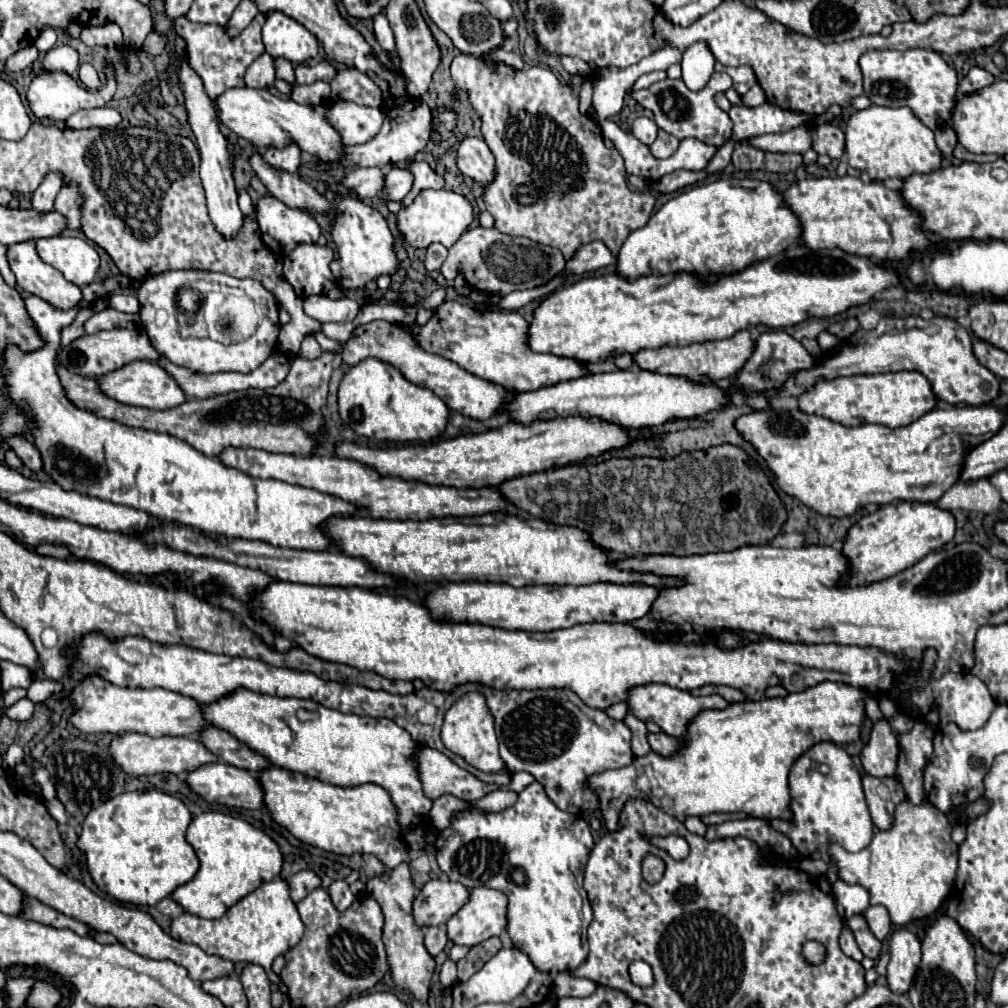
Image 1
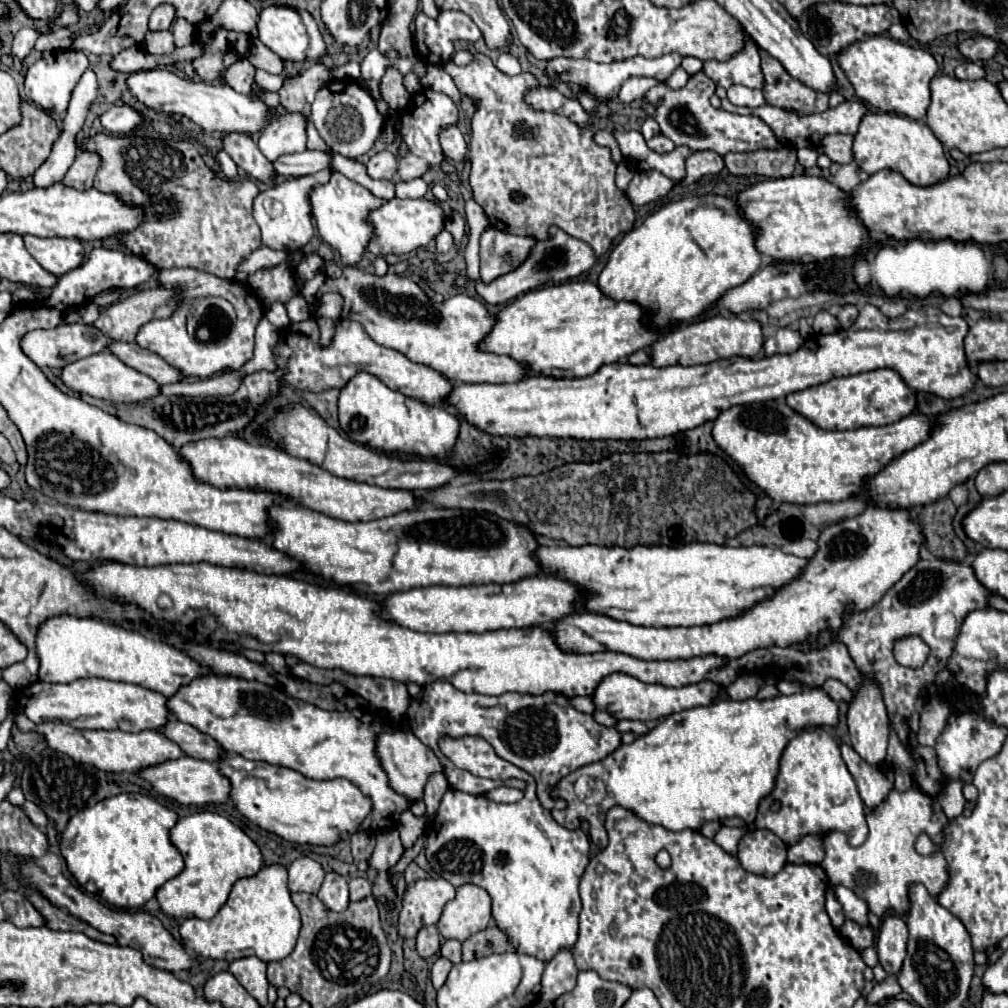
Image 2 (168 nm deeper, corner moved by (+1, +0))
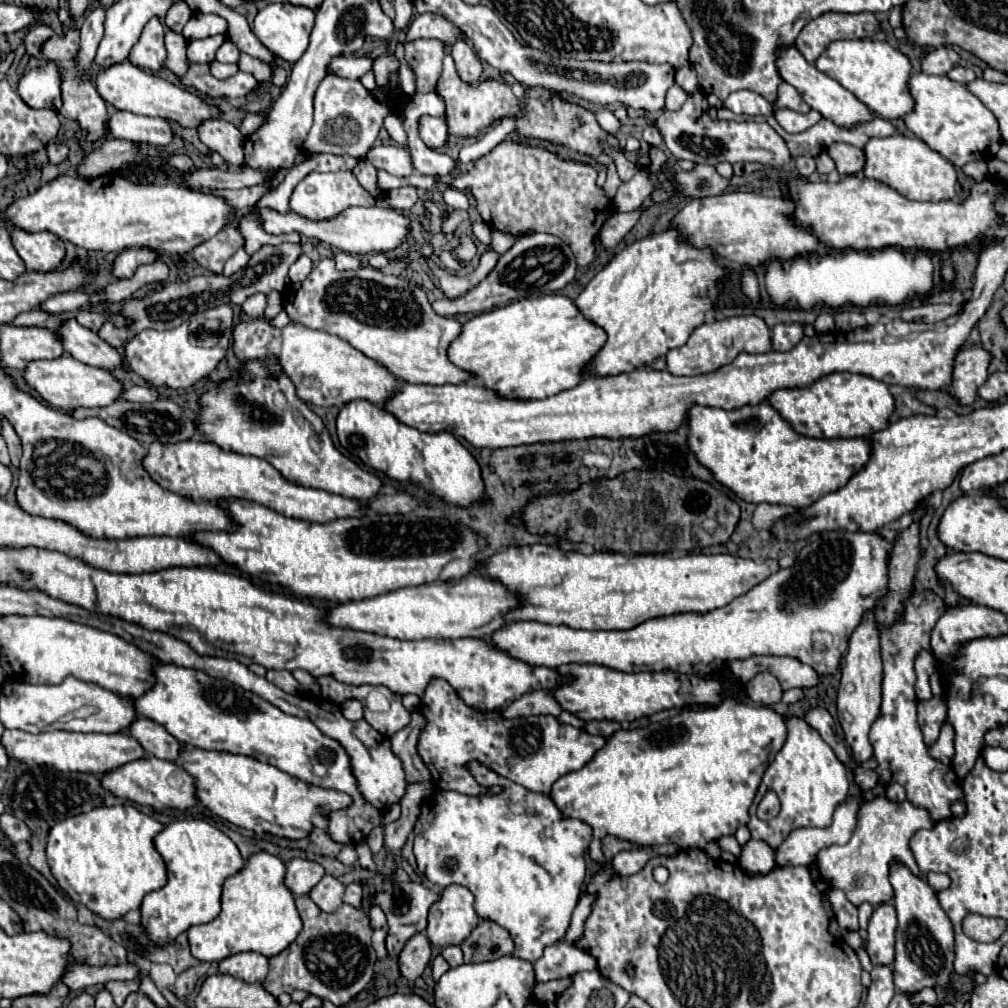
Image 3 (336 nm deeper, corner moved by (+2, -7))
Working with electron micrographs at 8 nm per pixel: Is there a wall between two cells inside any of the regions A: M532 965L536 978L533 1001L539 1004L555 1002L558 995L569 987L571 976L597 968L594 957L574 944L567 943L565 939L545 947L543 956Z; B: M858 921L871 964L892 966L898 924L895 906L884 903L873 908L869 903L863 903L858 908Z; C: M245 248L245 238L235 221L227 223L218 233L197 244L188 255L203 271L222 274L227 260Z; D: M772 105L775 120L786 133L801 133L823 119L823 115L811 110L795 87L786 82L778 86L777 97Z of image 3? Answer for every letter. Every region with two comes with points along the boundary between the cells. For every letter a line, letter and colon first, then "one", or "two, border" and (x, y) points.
A: two, border (569, 979), (561, 978), (546, 982), (536, 982)
B: two, border (874, 908), (868, 920), (866, 939)
C: one
D: two, border (812, 110), (802, 113), (789, 108), (780, 108), (774, 112)

